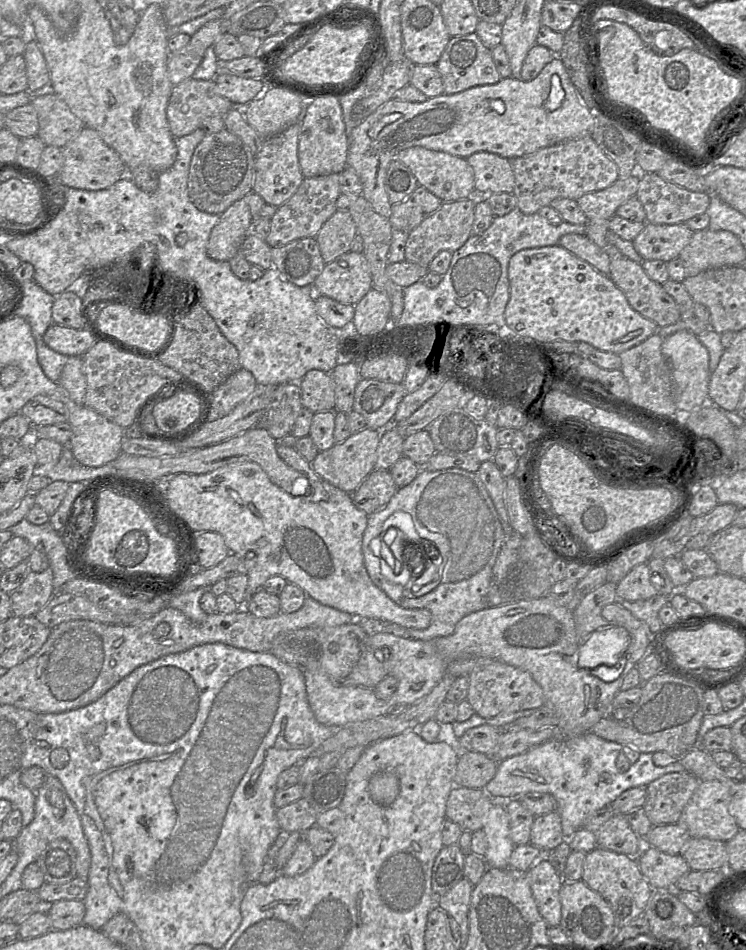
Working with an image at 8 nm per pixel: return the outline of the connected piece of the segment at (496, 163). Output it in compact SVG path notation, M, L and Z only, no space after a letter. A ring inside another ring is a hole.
M480 151L466 158L474 171L476 195L513 193L515 175L509 159Z

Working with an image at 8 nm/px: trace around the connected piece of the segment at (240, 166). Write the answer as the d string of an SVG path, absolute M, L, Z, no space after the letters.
M227 129L206 134L195 148L188 177L188 192L201 211L221 215L233 203L253 191L255 155L249 147Z

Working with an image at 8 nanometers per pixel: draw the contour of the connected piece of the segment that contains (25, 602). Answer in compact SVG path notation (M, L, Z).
M51 567L42 572L31 571L22 584L10 593L12 615L35 616L54 595L53 579Z

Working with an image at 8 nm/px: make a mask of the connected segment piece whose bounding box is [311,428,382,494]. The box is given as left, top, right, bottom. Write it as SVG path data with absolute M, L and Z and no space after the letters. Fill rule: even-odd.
M371 428L350 435L344 442L335 443L330 449L319 452L311 462L312 468L322 479L352 494L368 475L376 469L377 448L382 431Z

